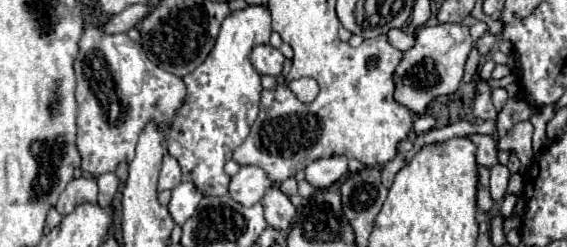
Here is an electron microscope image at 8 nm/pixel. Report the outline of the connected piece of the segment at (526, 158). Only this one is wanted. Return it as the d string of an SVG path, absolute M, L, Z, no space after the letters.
M522 121L516 127L512 127L506 137L498 139L498 147L502 151L506 151L506 153L516 151L516 155L522 163L522 169L526 169L532 161L532 131L534 131L532 123Z

